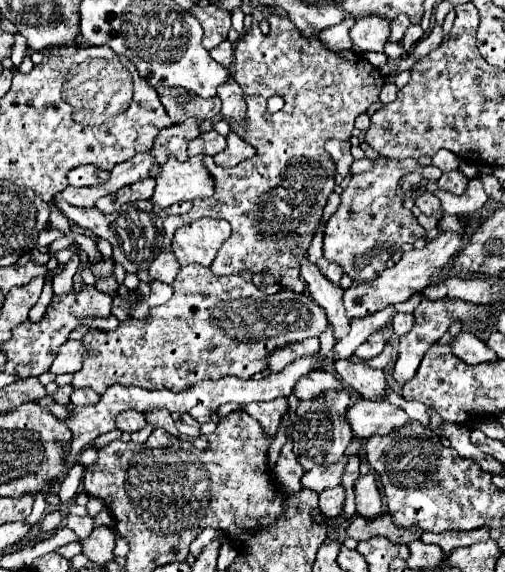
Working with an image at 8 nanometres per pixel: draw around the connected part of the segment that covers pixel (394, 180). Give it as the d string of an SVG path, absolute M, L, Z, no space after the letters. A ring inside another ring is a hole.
M378 157L370 171L352 175L350 185L342 191L340 207L326 225L324 257L336 261L350 279L376 279L378 271L386 269L392 249L396 251L404 243L414 243L416 239L424 237L426 231L418 225L412 211L404 209L402 199L396 197L400 177L410 171L420 171L428 181L438 181L442 175L438 167L420 167L416 159L394 161Z

